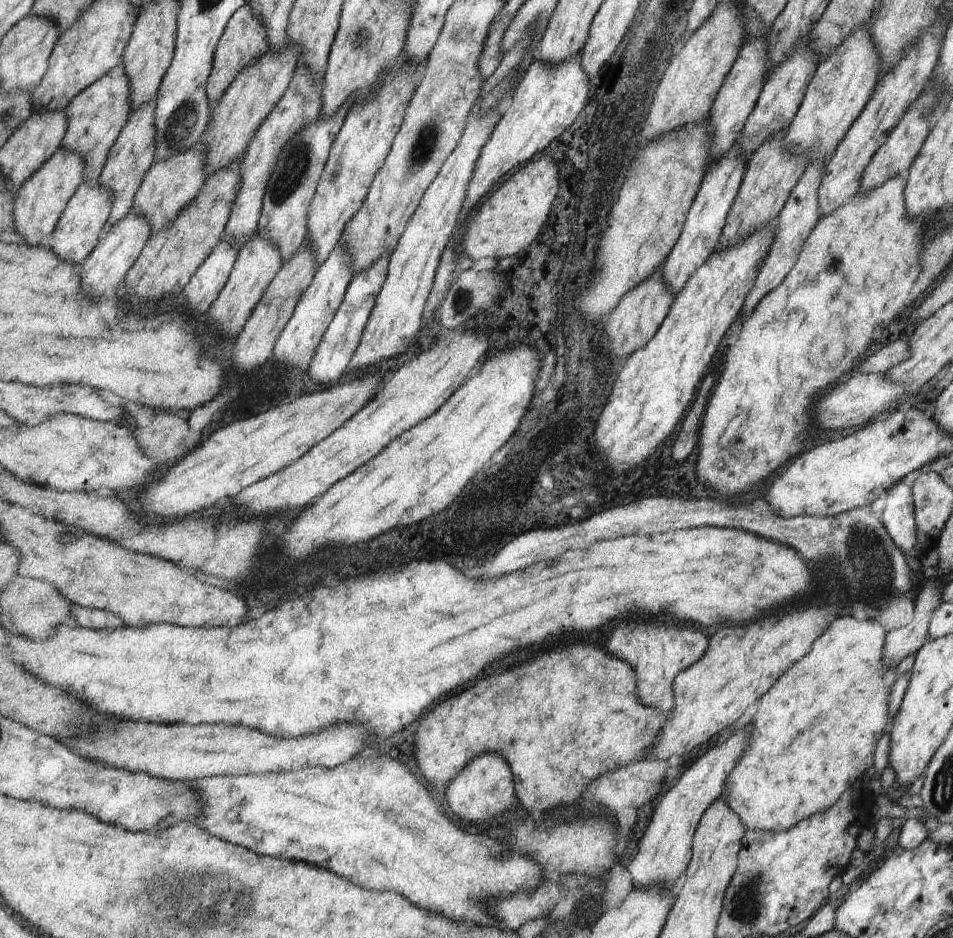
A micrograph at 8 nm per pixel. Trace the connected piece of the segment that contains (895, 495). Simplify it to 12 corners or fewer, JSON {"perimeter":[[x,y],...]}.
{"perimeter":[[901,479],[880,518],[904,558],[918,559],[912,494]]}

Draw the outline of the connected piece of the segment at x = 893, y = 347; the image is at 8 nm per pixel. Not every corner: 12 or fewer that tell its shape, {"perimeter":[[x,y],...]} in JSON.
{"perimeter":[[906,338],[885,340],[864,362],[861,374],[885,374],[910,357]]}

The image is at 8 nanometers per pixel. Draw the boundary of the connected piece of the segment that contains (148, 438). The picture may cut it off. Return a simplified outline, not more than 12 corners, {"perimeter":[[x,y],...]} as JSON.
{"perimeter":[[174,412],[133,433],[156,464],[179,461],[203,441]]}

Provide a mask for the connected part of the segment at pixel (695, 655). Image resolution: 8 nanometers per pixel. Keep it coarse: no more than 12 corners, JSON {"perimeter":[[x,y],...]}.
{"perimeter":[[629,620],[608,653],[636,670],[640,702],[665,715],[679,673],[704,656],[692,622]]}

